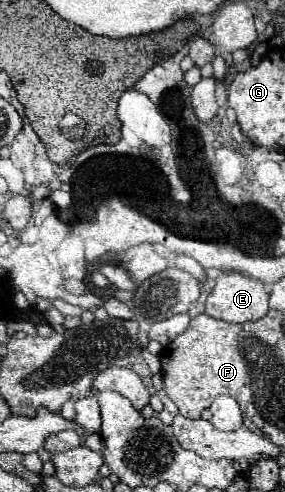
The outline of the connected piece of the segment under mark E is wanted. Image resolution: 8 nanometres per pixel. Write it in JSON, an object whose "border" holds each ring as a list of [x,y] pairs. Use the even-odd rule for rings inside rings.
{"border":[[[239,271],[219,275],[217,285],[207,297],[205,313],[229,323],[257,321],[269,311],[265,285]]]}

